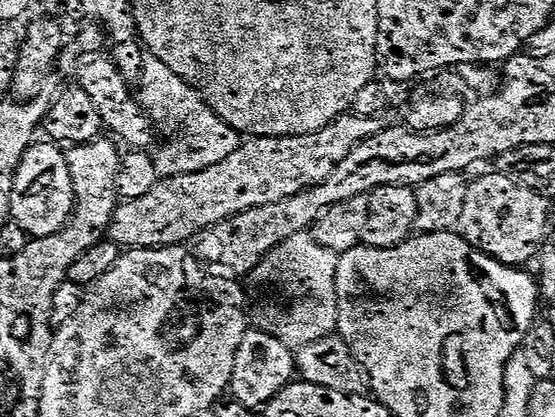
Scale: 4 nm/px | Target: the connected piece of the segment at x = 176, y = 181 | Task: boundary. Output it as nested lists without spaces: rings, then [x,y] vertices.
[[[345,113],[337,117],[330,125],[326,125],[322,129],[313,131],[310,135],[278,135],[275,137],[248,137],[241,142],[238,149],[234,149],[234,153],[230,153],[230,157],[226,157],[226,161],[218,161],[218,165],[210,165],[206,169],[202,169],[198,173],[186,173],[185,175],[169,175],[162,177],[158,181],[158,185],[154,185],[154,189],[150,189],[150,193],[145,193],[142,197],[134,197],[133,199],[125,199],[116,206],[116,212],[112,218],[112,224],[108,227],[108,235],[111,242],[116,243],[122,249],[139,249],[141,247],[174,247],[177,245],[187,244],[187,239],[195,240],[204,234],[209,227],[218,225],[222,221],[226,221],[230,217],[234,217],[238,213],[246,213],[246,209],[258,209],[258,205],[274,205],[274,201],[282,201],[286,197],[294,197],[294,193],[302,193],[306,189],[310,189],[314,185],[318,185],[322,181],[326,181],[326,177],[330,177],[330,173],[334,173],[334,169],[338,169],[338,165],[342,165],[342,161],[350,154],[350,149],[354,149],[358,145],[362,145],[362,141],[366,141],[370,137],[374,137],[378,132],[383,131],[386,126],[385,120],[380,117],[362,117],[355,113]]]

